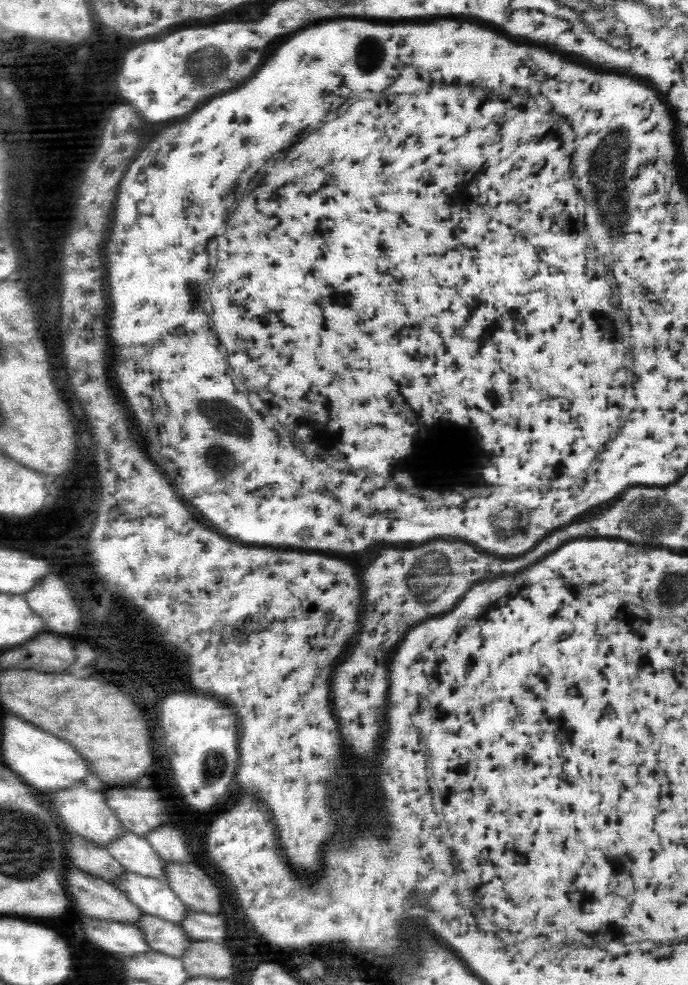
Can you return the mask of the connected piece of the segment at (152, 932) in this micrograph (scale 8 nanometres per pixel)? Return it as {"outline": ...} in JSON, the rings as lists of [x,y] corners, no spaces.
{"outline":[[[142,913],[135,925],[143,931],[152,951],[180,959],[189,945],[190,938],[179,924]]]}

